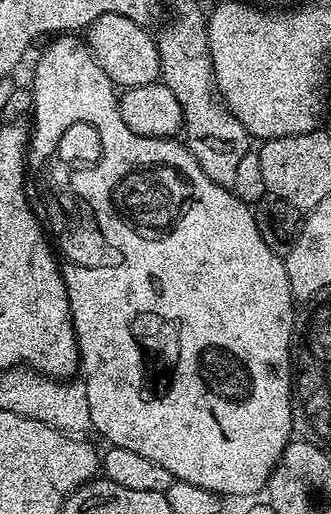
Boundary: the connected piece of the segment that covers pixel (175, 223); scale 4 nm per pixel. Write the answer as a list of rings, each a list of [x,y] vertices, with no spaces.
[[[76,33],[59,34],[52,40],[46,41],[44,43],[44,45],[46,44],[45,51],[38,56],[37,63],[33,66],[33,126],[31,125],[29,145],[27,147],[27,178],[31,183],[31,205],[33,212],[38,218],[47,223],[47,230],[51,235],[51,242],[55,247],[61,275],[67,288],[71,320],[77,333],[77,347],[81,353],[79,370],[82,375],[85,373],[83,381],[87,388],[87,404],[91,408],[93,430],[96,433],[101,433],[106,438],[106,443],[109,446],[131,448],[131,452],[139,452],[139,456],[147,456],[151,460],[155,460],[155,464],[163,464],[163,468],[167,468],[167,472],[171,472],[174,479],[178,482],[199,484],[199,488],[207,488],[211,492],[222,496],[230,494],[233,498],[241,498],[244,494],[253,494],[256,490],[264,491],[269,477],[272,476],[273,470],[277,467],[277,462],[281,459],[281,453],[289,447],[289,443],[294,437],[292,399],[294,375],[291,373],[291,347],[295,342],[295,310],[293,314],[295,299],[289,287],[282,255],[271,252],[271,248],[267,248],[267,240],[263,240],[263,236],[259,236],[257,215],[251,209],[250,203],[239,200],[230,187],[215,184],[215,180],[211,180],[211,176],[207,176],[207,172],[203,172],[203,168],[199,168],[195,156],[189,154],[189,149],[185,147],[184,141],[178,140],[176,137],[148,138],[142,134],[131,132],[131,128],[127,128],[125,118],[121,115],[119,98],[115,93],[113,82],[103,72],[103,68],[99,68],[99,64],[93,58],[88,45],[82,39],[80,42],[77,38],[80,37]]]

